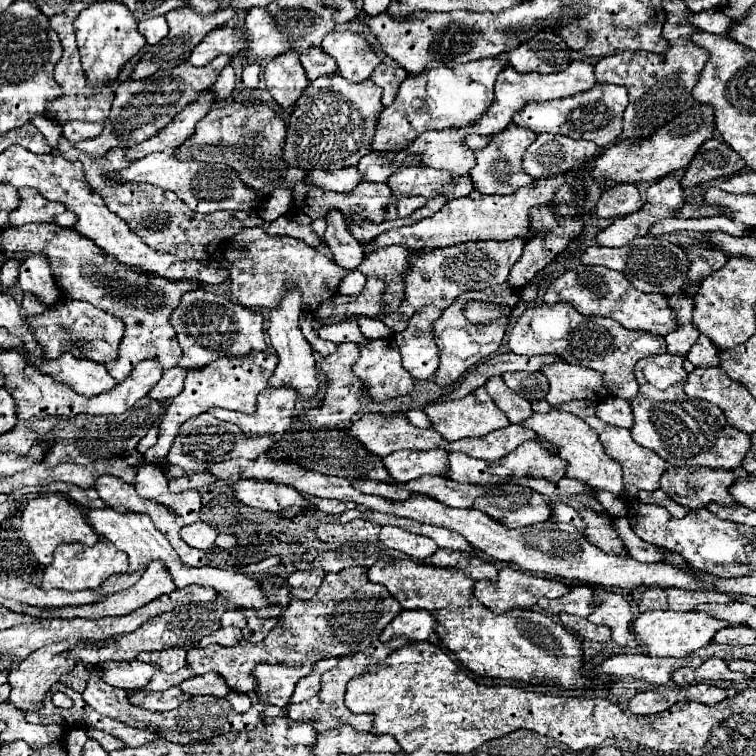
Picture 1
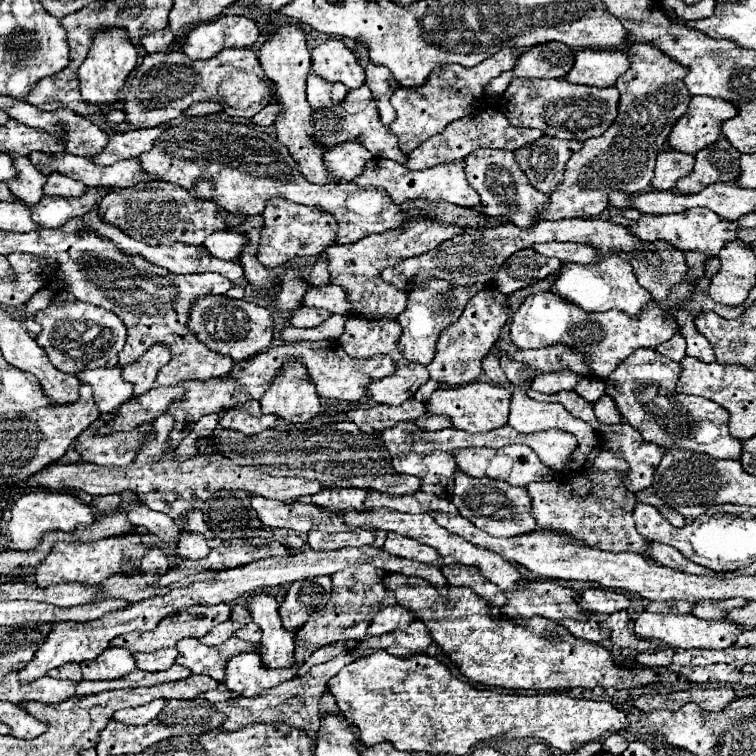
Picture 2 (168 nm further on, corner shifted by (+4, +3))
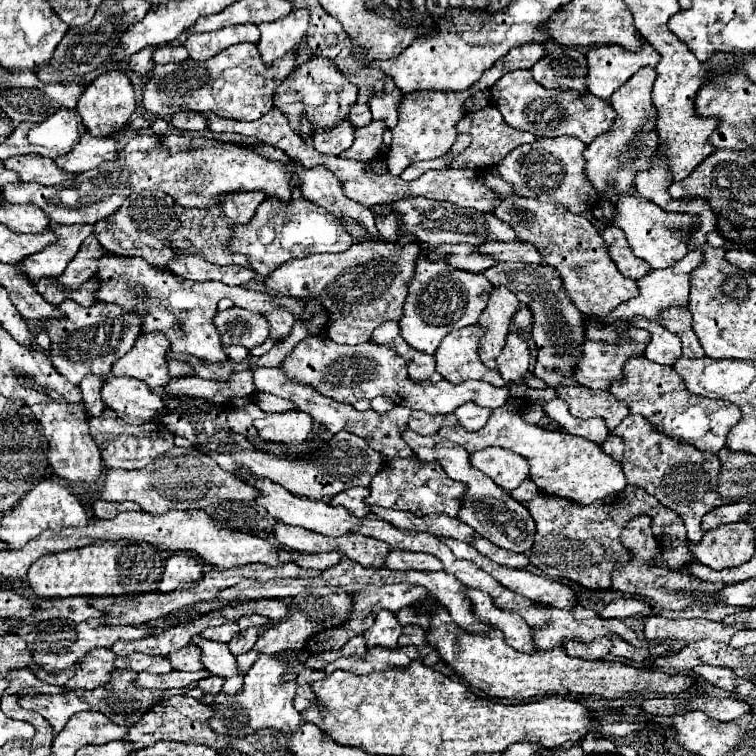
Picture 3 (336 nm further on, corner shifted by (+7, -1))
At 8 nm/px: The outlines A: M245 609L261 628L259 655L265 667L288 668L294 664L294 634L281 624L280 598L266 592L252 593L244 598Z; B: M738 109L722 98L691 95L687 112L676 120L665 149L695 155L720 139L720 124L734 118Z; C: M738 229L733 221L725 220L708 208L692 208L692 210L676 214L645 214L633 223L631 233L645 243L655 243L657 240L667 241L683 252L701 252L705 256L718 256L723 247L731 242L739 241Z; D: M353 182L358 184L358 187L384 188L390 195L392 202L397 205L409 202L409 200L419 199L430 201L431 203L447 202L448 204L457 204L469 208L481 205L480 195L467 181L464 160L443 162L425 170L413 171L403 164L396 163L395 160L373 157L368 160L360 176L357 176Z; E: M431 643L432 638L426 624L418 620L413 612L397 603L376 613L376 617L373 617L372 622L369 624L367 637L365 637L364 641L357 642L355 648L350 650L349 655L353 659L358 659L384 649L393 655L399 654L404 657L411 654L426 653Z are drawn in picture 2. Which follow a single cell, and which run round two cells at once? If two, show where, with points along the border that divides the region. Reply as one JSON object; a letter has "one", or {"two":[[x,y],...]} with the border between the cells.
{"A":"one","B":"one","C":"one","D":"one","E":{"two":[[416,619],[402,629],[367,637]]}}

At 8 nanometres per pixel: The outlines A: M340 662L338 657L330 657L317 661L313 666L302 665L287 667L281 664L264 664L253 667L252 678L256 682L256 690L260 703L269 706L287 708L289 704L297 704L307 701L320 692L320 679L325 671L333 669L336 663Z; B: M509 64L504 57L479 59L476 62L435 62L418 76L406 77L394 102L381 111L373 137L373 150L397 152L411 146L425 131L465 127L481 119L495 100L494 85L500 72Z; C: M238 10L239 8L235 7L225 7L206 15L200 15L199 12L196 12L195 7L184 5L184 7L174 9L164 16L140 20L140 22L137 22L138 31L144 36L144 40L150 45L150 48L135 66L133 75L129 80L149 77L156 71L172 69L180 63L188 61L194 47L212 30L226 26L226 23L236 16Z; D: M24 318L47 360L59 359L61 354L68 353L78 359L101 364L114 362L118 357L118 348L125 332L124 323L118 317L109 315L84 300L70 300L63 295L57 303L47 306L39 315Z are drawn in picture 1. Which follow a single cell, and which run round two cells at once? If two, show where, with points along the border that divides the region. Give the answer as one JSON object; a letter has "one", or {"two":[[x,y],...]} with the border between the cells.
{"A":{"two":[[313,666],[312,670],[295,685],[288,700],[289,703]]},"B":"one","C":{"two":[[162,16],[165,18],[168,28],[167,34],[164,38],[150,46]]},"D":"one"}

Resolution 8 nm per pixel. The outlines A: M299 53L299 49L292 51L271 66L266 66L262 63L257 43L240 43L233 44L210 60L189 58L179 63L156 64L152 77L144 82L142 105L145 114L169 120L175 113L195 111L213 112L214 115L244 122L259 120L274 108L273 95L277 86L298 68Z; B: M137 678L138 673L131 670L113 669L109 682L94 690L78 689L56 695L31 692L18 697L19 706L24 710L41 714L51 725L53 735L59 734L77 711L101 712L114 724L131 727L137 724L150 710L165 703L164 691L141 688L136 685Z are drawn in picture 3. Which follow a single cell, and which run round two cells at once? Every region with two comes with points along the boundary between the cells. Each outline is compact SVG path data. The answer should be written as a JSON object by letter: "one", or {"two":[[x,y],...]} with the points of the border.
{"A":"one","B":"one"}

